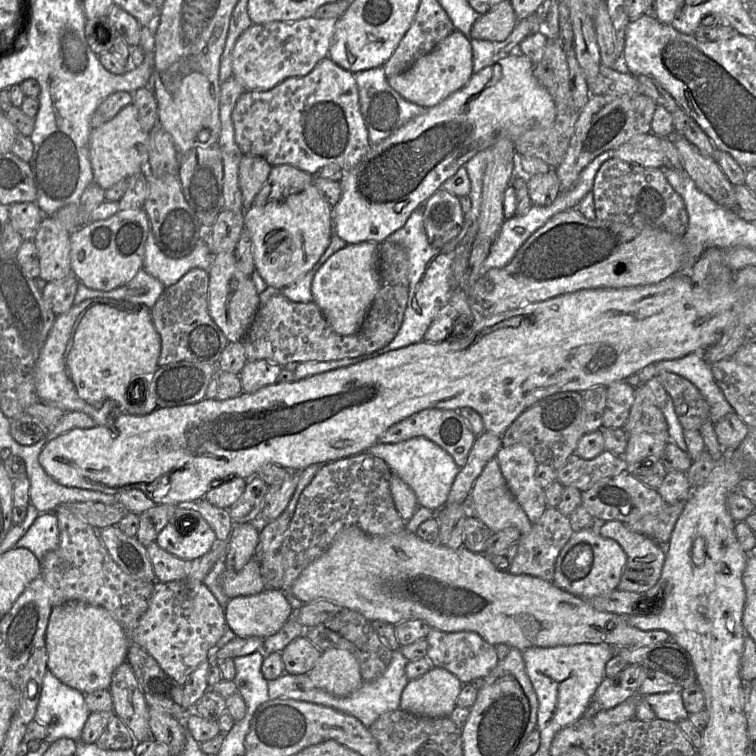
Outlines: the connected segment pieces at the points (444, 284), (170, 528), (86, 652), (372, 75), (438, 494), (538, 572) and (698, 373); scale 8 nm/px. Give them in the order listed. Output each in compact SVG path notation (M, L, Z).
M486 149L476 154L465 165L471 182L471 189L469 193L471 209L464 215L464 226L461 232L453 240L445 244L441 249L432 247L427 239L424 228L423 213L420 208L413 211L406 223L386 240L393 241L394 243L403 246L409 257L408 303L404 312L402 324L393 340L386 346L376 351L354 358L318 362L307 361L299 363L294 371L296 380L302 380L316 374L348 367L363 360L384 354L390 350L406 347L424 340L424 335L434 318L441 311L441 309L447 305L453 295L452 268L455 258L460 254L469 254L470 259L471 248L479 229L484 175L489 164L489 160L491 160L491 149Z
M177 512L174 513L167 525L160 531L155 542L159 547L180 559L190 561L198 559L202 555L206 554L215 545L217 542L216 534L201 514L200 516L189 515L189 518L185 518L190 519L190 522L195 523L195 526L192 529L180 529L179 521L178 524L176 521L176 514Z
M73 601L52 608L46 630L47 667L62 683L83 694L109 689L112 675L127 659L127 634L105 608Z
M382 67L371 68L354 73L358 92L360 110L368 131L371 145L377 144L391 136L399 128L428 108L405 100L388 83L388 77Z
M424 437L390 444L378 442L366 452L381 458L390 467L392 473L414 491L418 504L432 511L439 511L445 506L452 484L460 470L445 450Z
M549 508L535 524L530 533L519 540L518 550L508 573L512 575L531 575L552 582L555 574L555 563L563 547L574 534L569 517L563 515L558 508Z
M694 352L682 358L662 360L645 367L637 374L644 380L649 380L663 370L688 379L699 389L710 406L710 420L713 424L733 412L732 406L717 385L711 365L704 359L703 353Z

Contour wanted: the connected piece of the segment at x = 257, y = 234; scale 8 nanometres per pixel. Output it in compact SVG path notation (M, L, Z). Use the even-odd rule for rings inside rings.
M312 183L284 200L245 210L244 229L252 241L255 270L268 286L290 286L312 270L331 242L332 208Z

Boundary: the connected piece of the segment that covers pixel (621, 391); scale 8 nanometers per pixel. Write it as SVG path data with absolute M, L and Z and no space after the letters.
M616 381L607 387L607 401L603 415L603 428L624 428L635 399L635 388Z

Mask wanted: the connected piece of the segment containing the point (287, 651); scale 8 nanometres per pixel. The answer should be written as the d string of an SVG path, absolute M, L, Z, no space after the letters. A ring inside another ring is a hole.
M305 635L295 638L281 651L284 673L291 675L308 673L321 654L322 651Z

